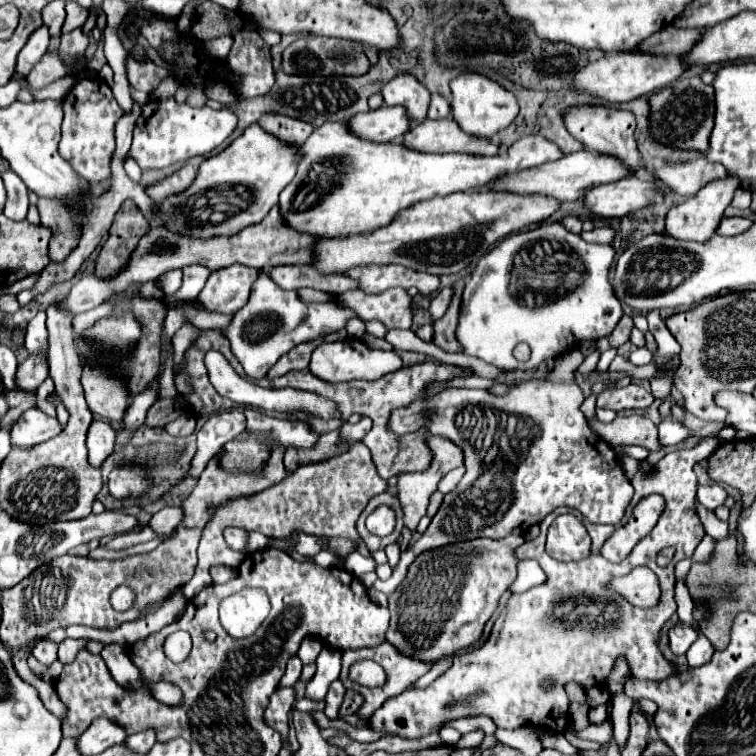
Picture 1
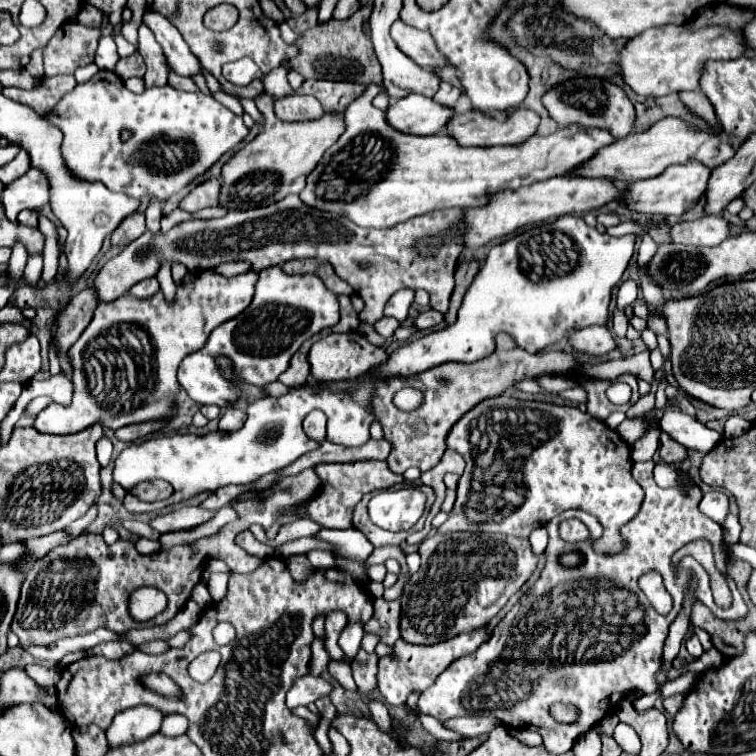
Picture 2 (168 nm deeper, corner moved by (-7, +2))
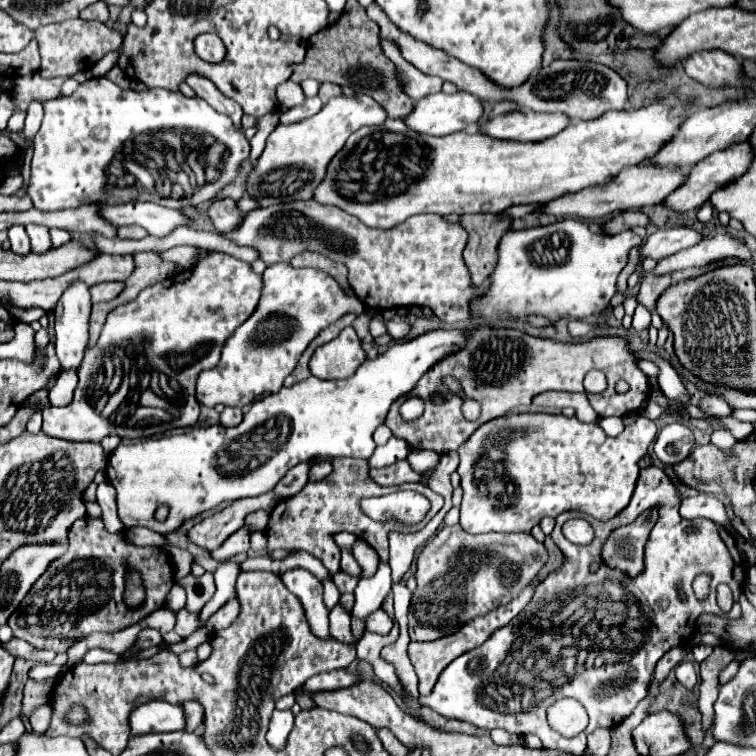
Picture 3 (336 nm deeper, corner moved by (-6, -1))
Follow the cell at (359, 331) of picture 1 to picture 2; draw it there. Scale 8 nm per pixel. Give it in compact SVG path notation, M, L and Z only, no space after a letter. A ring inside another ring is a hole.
M287 195L283 201L269 207L229 211L221 219L185 221L167 233L145 231L139 239L127 245L121 255L113 257L101 267L93 279L93 291L99 303L115 301L135 283L155 277L161 267L161 259L167 259L169 263L183 263L191 273L199 273L199 269L227 261L249 261L251 269L261 271L291 259L319 257L321 261L331 263L335 273L365 301L365 309L359 313L361 323L373 325L377 319L381 319L387 299L401 287L425 289L431 297L431 307L447 313L453 291L453 273L463 247L457 239L445 243L437 251L437 257L423 257L413 249L413 245L425 235L453 227L461 215L461 209L441 209L423 217L413 217L391 229L363 229L343 215L311 209L297 195Z

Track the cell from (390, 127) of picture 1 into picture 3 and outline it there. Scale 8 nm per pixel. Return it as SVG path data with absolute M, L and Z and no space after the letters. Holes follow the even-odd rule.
M470 92L432 94L416 102L414 112L404 118L414 132L430 136L446 136L472 128L482 118L482 102Z

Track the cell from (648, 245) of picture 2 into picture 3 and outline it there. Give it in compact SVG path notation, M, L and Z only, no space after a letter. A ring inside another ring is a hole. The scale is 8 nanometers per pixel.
M718 234L714 238L704 238L694 248L688 248L688 250L682 250L682 252L676 252L672 256L658 260L654 274L670 274L674 272L674 268L692 268L692 266L700 268L700 266L708 266L724 258L750 260L752 254L742 240L730 238L728 234Z

